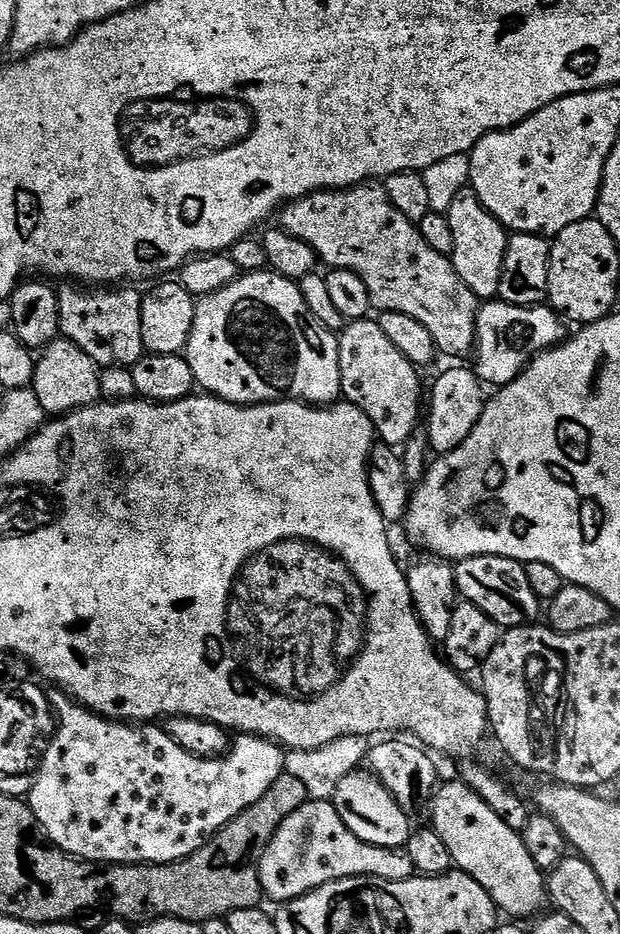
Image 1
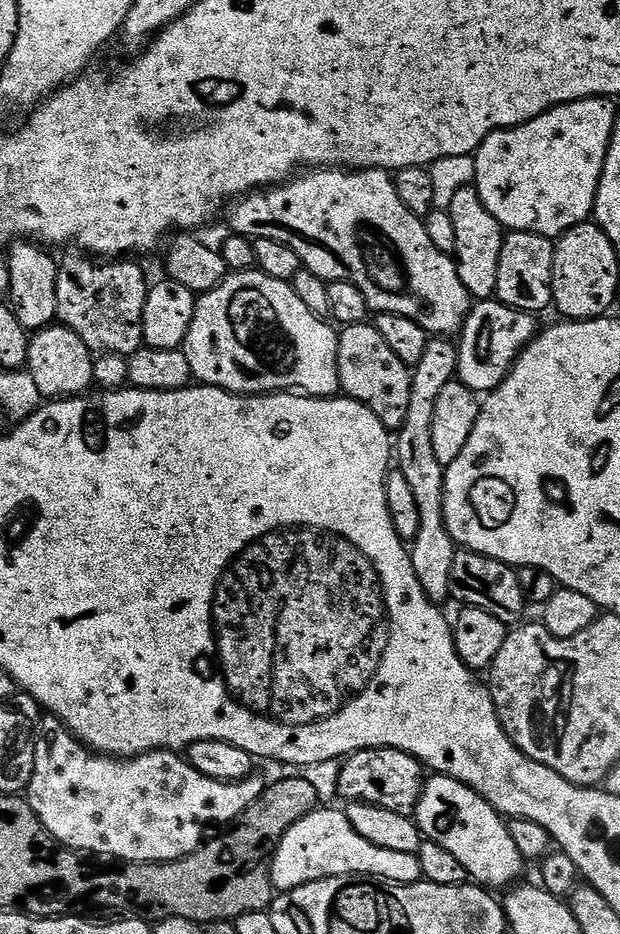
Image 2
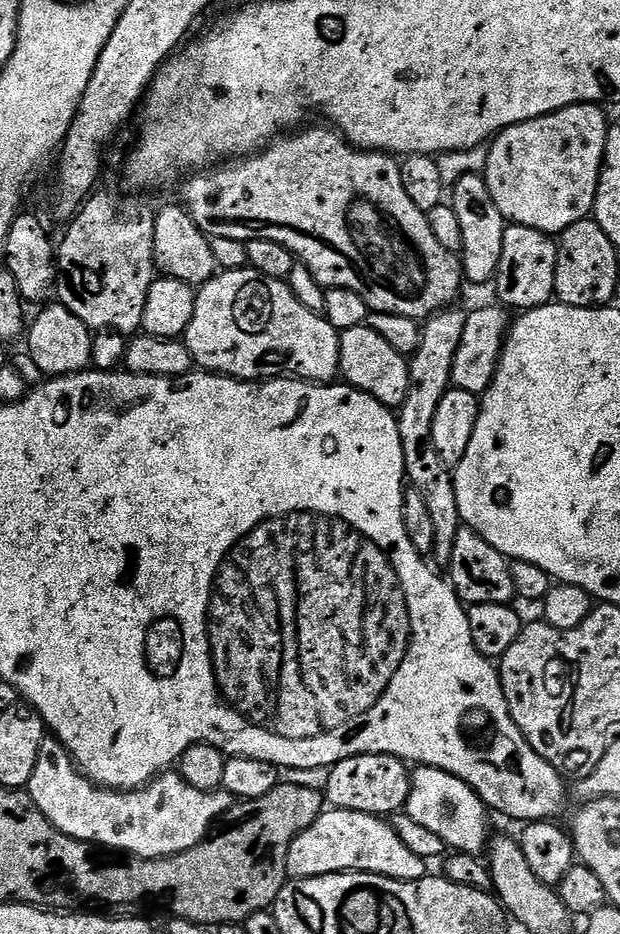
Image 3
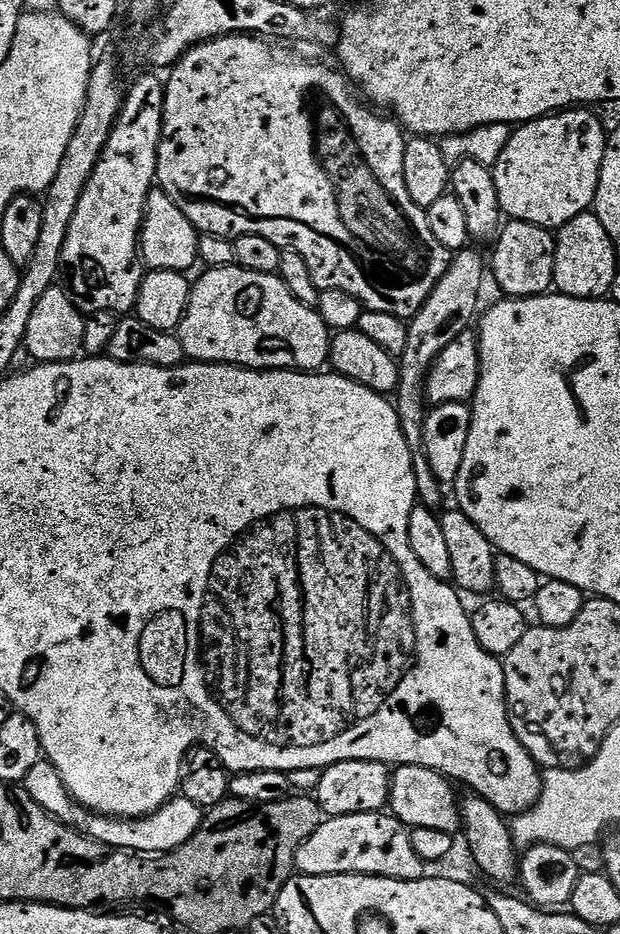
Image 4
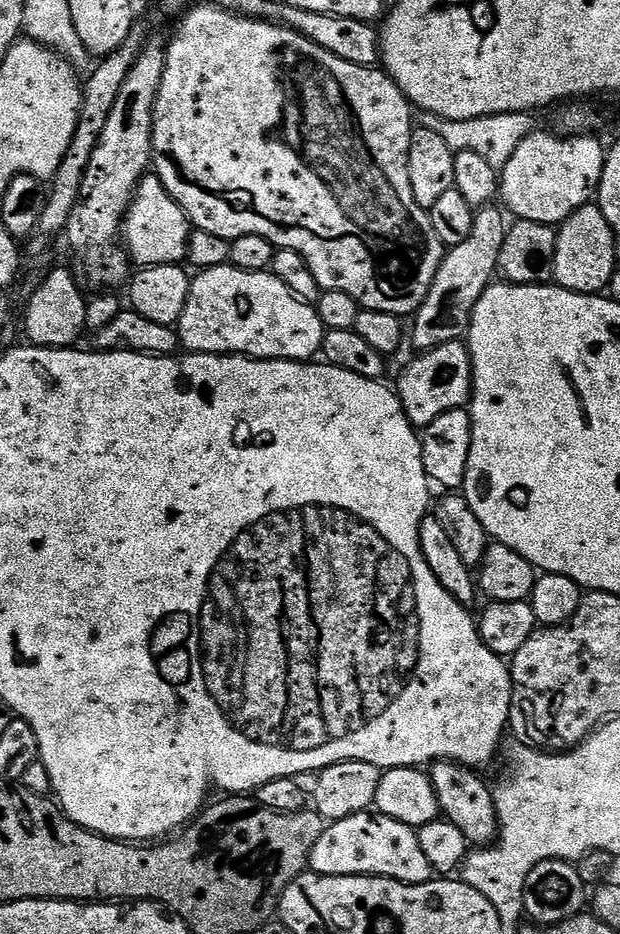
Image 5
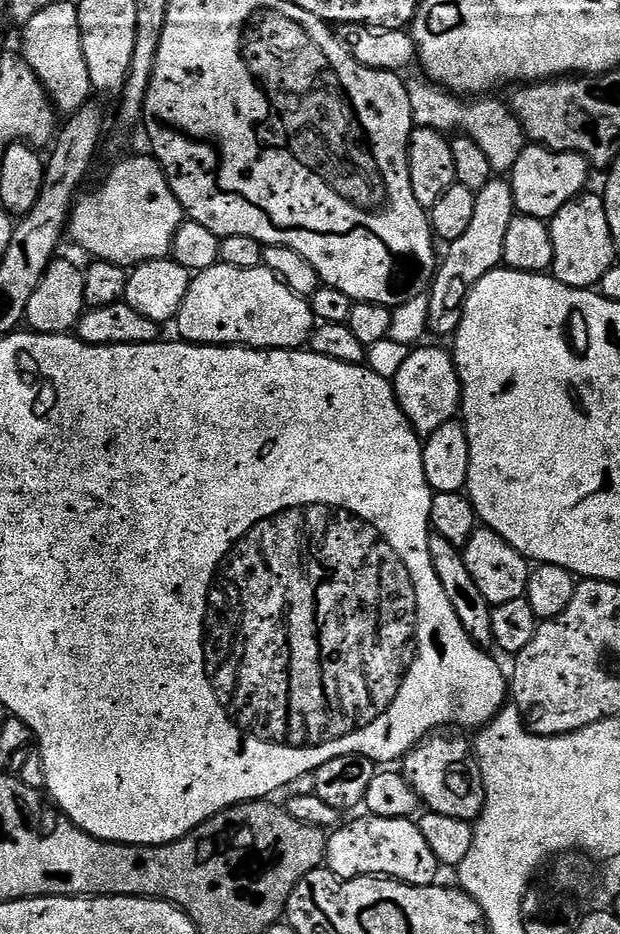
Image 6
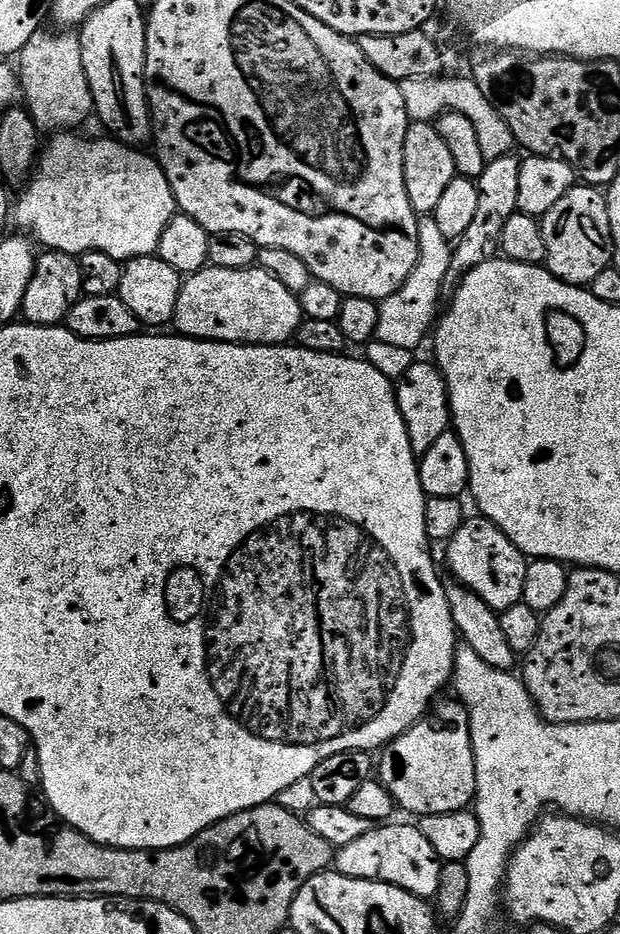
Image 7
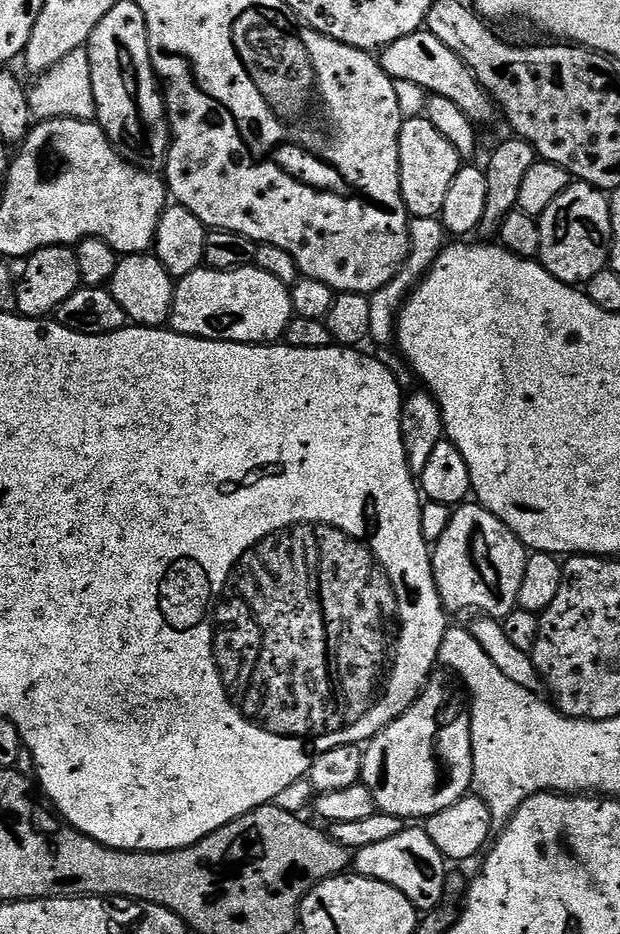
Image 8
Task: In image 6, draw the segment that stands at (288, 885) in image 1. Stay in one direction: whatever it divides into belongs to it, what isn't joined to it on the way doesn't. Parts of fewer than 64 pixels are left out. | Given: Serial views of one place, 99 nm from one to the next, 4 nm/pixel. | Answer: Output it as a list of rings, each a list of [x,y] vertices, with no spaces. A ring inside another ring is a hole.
[[[364,814],[361,820],[341,823],[328,836],[324,851],[328,871],[341,880],[353,880],[359,876],[378,876],[389,880],[401,880],[414,886],[435,885],[436,875],[442,872],[441,864],[434,858],[434,850],[422,838],[422,830],[415,819],[382,818]]]

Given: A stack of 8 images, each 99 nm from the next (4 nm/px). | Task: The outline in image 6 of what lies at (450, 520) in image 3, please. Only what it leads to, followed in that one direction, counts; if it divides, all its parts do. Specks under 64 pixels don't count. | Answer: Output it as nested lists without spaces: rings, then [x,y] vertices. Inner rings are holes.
[[[494,178],[490,182],[486,182],[486,186],[482,186],[482,190],[476,193],[476,201],[474,202],[474,219],[470,222],[466,234],[462,234],[462,238],[451,241],[447,245],[448,253],[443,253],[442,259],[439,261],[435,276],[432,277],[430,291],[427,293],[429,300],[429,333],[436,336],[455,337],[458,326],[462,322],[462,314],[464,313],[464,300],[468,296],[468,291],[472,289],[484,275],[492,271],[494,268],[501,267],[504,264],[504,247],[506,246],[506,230],[510,230],[510,222],[513,216],[517,215],[516,203],[514,202],[514,190],[511,183],[504,178]]]

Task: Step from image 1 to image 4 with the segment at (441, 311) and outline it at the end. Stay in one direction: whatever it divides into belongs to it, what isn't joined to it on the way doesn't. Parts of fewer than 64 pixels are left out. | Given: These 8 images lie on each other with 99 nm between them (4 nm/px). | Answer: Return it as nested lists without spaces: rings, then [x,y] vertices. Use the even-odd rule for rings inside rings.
[[[251,34],[219,36],[217,40],[206,40],[191,48],[174,65],[170,72],[172,77],[167,77],[164,89],[164,125],[156,159],[156,184],[159,191],[165,192],[174,206],[178,206],[178,210],[190,218],[197,233],[229,238],[258,234],[262,238],[270,238],[274,246],[302,254],[310,270],[310,278],[314,278],[314,286],[321,290],[346,290],[346,294],[354,294],[354,298],[358,298],[367,310],[411,318],[424,305],[426,298],[430,298],[434,286],[438,286],[446,274],[453,253],[448,252],[446,246],[438,242],[438,238],[434,238],[427,211],[416,205],[414,198],[410,198],[410,190],[406,190],[406,174],[402,174],[402,162],[406,158],[405,129],[395,119],[369,107],[362,99],[357,85],[343,71],[315,64],[312,60],[303,60],[298,53],[291,52],[288,48],[291,47],[277,46]]]

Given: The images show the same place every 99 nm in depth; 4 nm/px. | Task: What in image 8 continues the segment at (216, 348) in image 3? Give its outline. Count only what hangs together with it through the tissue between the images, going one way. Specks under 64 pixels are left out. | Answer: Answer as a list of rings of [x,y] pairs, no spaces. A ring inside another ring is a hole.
[[[201,266],[198,270],[194,270],[190,274],[179,277],[179,279],[175,281],[174,291],[172,293],[170,328],[171,331],[180,332],[184,336],[197,336],[203,340],[225,340],[231,344],[270,344],[279,341],[281,337],[283,337],[286,326],[292,321],[293,315],[292,294],[289,285],[278,282],[278,278],[274,278],[274,274],[266,274],[266,270],[262,270],[255,266],[231,268],[230,270],[218,270],[217,268]]]

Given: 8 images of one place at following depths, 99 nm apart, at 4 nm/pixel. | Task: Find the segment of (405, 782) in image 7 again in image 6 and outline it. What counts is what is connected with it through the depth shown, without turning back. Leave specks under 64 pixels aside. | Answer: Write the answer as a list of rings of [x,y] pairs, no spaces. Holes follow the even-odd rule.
[[[432,734],[420,741],[403,757],[402,774],[410,782],[421,805],[427,811],[475,822],[484,808],[484,783],[480,764],[471,743],[460,736]]]

